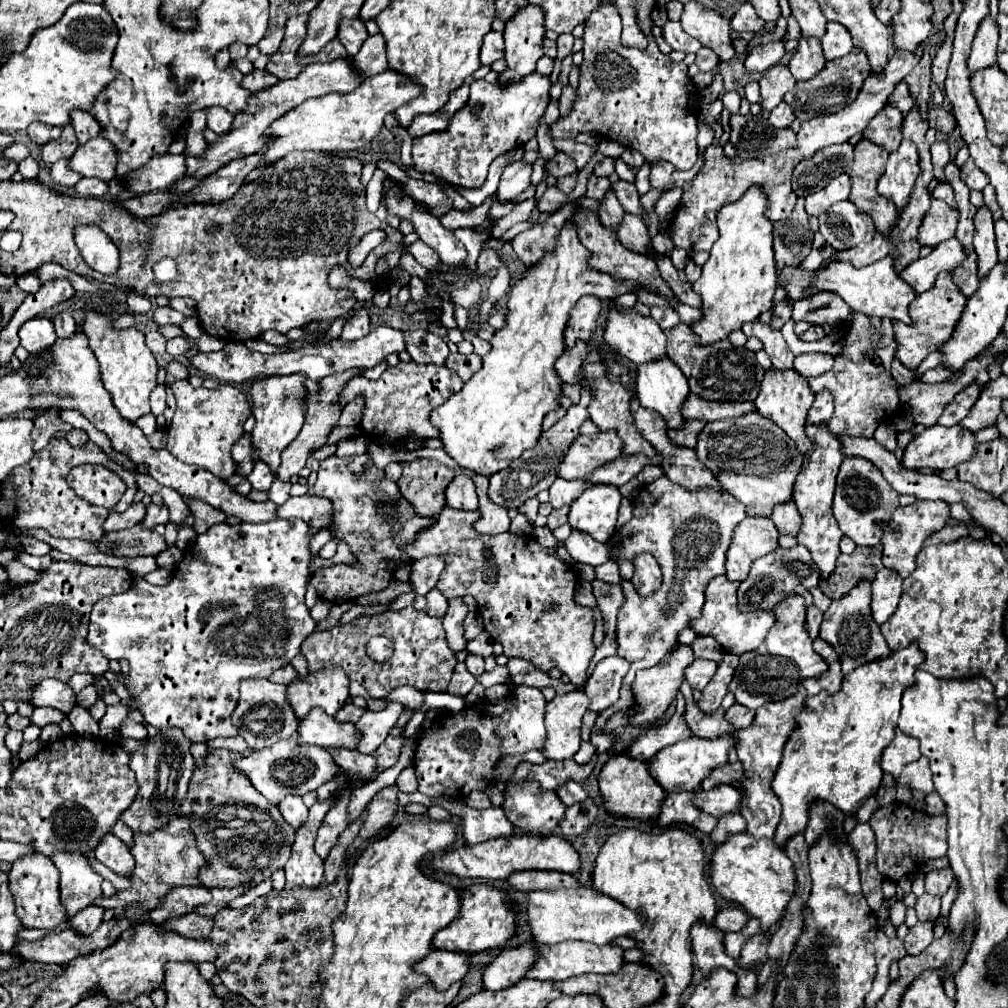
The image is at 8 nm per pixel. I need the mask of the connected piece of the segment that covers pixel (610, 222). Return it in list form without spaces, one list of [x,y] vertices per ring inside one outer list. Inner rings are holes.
[[[608,190],[606,196],[600,200],[598,216],[600,216],[600,222],[602,222],[604,226],[608,226],[608,228],[616,226],[616,224],[622,220],[622,216],[624,216],[624,208],[620,206],[620,202],[616,200],[616,196],[614,196],[612,190]]]

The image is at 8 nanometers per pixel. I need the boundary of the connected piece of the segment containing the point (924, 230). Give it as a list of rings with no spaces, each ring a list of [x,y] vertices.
[[[932,198],[930,210],[924,214],[920,230],[918,230],[918,242],[920,246],[938,246],[940,242],[952,238],[956,234],[958,226],[958,210],[952,210],[946,202]]]

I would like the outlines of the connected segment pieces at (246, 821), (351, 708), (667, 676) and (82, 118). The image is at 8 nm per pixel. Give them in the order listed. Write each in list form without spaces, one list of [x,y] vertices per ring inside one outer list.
[[[228,750],[208,752],[204,762],[196,766],[184,798],[190,804],[186,816],[190,818],[192,834],[196,834],[198,850],[206,858],[204,870],[200,870],[200,884],[206,888],[256,886],[268,880],[274,870],[284,868],[290,858],[292,840],[280,842],[278,836],[274,838],[274,830],[276,834],[288,834],[290,826],[272,802],[264,798],[258,804],[254,802],[256,794],[250,792],[248,776],[232,766],[240,758],[240,754]]]
[[[348,700],[348,702],[342,706],[340,714],[334,714],[334,718],[336,718],[338,722],[352,722],[352,724],[356,724],[362,714],[364,714],[364,710],[358,708],[358,706],[354,706],[354,704]]]
[[[676,644],[676,650],[672,650],[672,654],[668,654],[668,658],[664,658],[664,662],[658,662],[656,666],[652,666],[648,670],[638,670],[636,678],[634,678],[634,684],[632,684],[632,698],[636,698],[634,714],[626,716],[624,712],[616,712],[606,722],[602,732],[612,732],[618,726],[626,726],[626,724],[650,724],[650,722],[656,722],[666,712],[670,702],[676,698],[676,690],[684,682],[684,670],[692,662],[694,662],[692,648],[684,646],[684,644]]]
[[[74,110],[72,112],[72,122],[70,122],[76,130],[76,136],[78,136],[78,142],[84,144],[88,142],[90,138],[96,138],[100,134],[100,126],[98,122],[92,118],[92,114],[88,112],[80,112],[80,110]]]

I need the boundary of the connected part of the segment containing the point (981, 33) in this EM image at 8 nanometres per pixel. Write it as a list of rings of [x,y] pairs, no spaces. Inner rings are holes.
[[[992,16],[984,18],[978,26],[978,32],[972,42],[972,52],[968,58],[968,70],[976,72],[996,62],[996,44],[998,44],[998,24]]]

